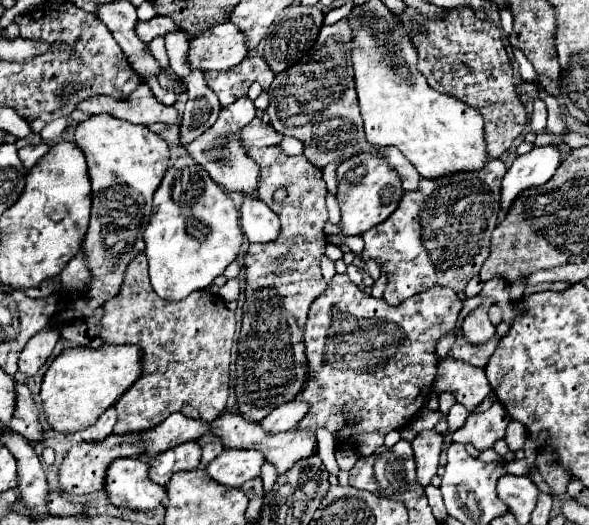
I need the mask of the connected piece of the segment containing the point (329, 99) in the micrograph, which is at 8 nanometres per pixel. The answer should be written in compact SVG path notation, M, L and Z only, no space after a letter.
M345 18L321 28L317 42L309 50L309 54L305 54L301 62L289 66L289 70L283 70L275 76L273 86L269 88L269 106L265 110L271 120L269 124L277 132L301 140L305 146L303 156L317 168L325 168L333 162L343 162L359 152L377 152L389 162L389 166L393 166L393 170L397 170L403 190L415 190L419 184L419 174L415 166L411 166L395 146L373 148L371 142L365 142L353 84L353 62L349 42L351 28L347 26Z

